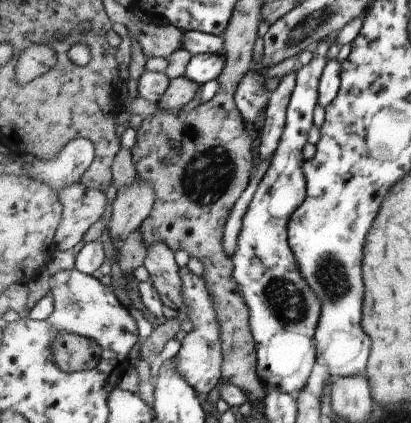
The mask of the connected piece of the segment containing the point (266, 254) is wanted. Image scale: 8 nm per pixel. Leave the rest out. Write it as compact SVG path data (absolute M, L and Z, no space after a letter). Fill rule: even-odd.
M329 41L312 49L313 57L296 75L296 86L286 113L286 126L279 147L254 195L234 259L234 278L250 309L250 324L258 344L258 372L265 387L277 386L297 395L307 385L318 362L316 331L322 317L322 300L306 282L290 246L290 219L307 195L303 169L304 149L314 125L314 111L319 104L319 86L329 61Z

